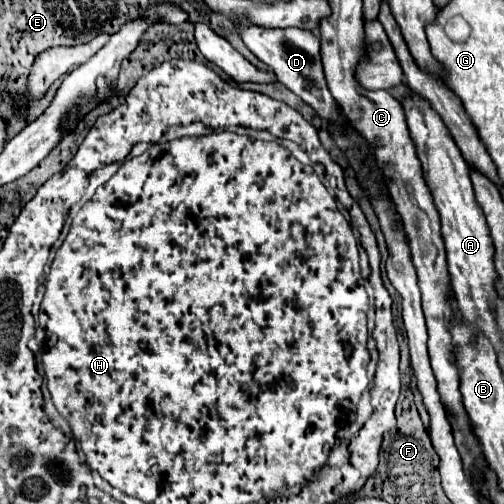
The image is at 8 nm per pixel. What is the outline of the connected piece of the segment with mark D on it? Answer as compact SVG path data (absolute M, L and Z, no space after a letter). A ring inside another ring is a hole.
M233 14L231 16L233 26L237 28L241 40L245 42L251 52L263 60L271 70L275 72L277 80L285 84L289 90L293 90L297 96L301 96L321 118L327 118L331 122L337 122L337 104L335 98L331 96L325 76L323 76L323 66L321 66L321 56L319 56L319 40L301 28L265 28L253 24L247 14Z

